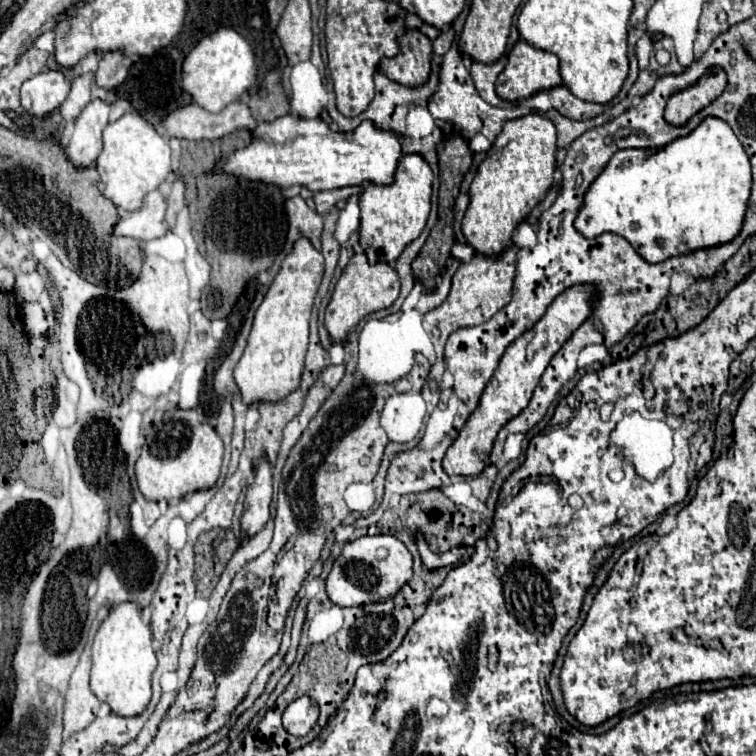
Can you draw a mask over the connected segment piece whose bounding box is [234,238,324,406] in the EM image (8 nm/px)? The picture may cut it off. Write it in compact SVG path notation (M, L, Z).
M302 238L282 262L264 302L256 310L248 346L236 364L234 380L246 406L256 402L280 402L300 388L304 374L304 358L308 350L308 322L318 286L324 278L324 258L314 246Z

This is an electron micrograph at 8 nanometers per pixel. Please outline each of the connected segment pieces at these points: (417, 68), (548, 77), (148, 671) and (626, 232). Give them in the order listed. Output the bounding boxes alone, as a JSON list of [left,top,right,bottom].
[[380,30,432,86],[496,40,562,102],[90,602,156,716],[574,118,752,264]]

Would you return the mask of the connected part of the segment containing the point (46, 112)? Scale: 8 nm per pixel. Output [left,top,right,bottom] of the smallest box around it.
[22,72,70,120]

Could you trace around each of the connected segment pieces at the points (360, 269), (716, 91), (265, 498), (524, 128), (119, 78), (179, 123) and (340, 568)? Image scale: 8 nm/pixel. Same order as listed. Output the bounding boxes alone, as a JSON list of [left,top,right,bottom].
[[326,252,400,344],[664,68,728,126],[242,458,272,540],[462,114,558,256],[96,52,132,90],[156,102,258,140],[326,534,412,606]]

